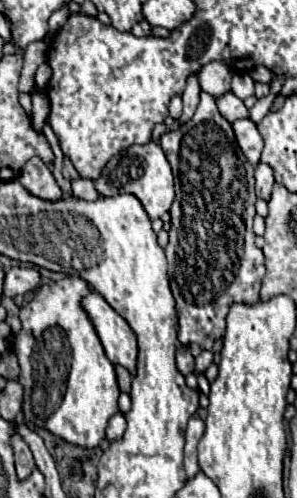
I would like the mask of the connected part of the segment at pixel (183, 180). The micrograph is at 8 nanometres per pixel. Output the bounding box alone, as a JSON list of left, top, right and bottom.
[160,92,264,350]

